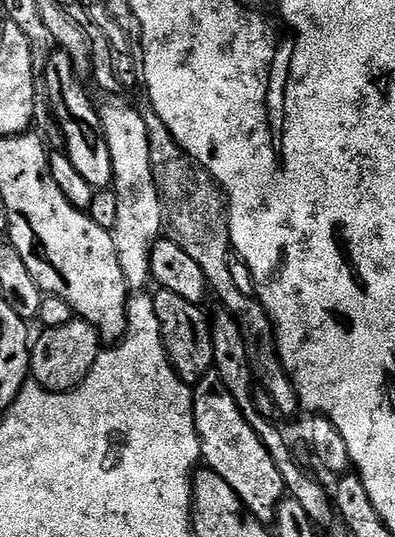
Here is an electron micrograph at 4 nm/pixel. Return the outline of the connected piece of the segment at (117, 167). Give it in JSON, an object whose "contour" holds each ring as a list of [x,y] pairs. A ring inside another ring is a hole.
{"contour":[[[110,104],[106,109],[101,109],[100,115],[108,138],[108,150],[112,154],[112,190],[118,195],[120,202],[120,218],[116,218],[116,226],[112,233],[116,254],[120,270],[124,270],[127,289],[142,290],[145,289],[142,287],[146,283],[149,285],[152,280],[150,252],[164,232],[162,200],[158,196],[158,187],[150,169],[148,130],[144,126],[142,113],[138,110],[133,112],[130,108]]]}

